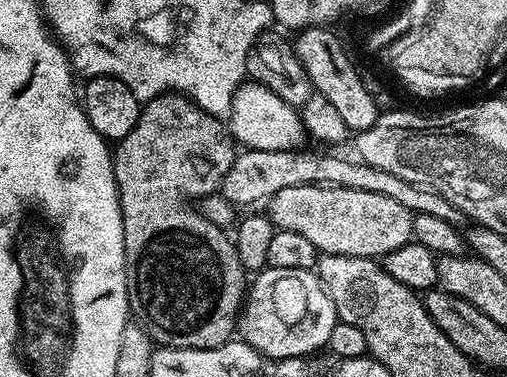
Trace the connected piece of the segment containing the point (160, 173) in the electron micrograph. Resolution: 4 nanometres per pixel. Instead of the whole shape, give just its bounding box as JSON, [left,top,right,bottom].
[113,92,247,349]

